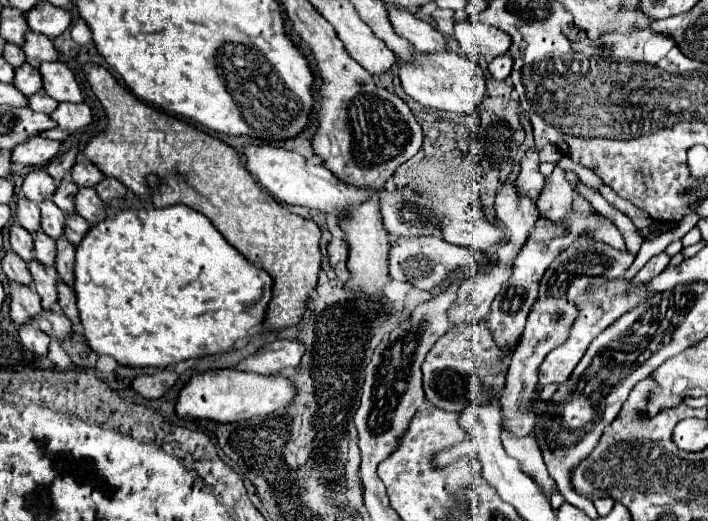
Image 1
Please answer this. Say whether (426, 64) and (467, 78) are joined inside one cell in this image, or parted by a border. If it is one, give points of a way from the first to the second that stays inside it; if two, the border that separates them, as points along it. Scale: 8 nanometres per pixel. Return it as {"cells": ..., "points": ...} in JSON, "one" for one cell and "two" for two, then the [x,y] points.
{"cells":"one","points":[[457,78]]}

